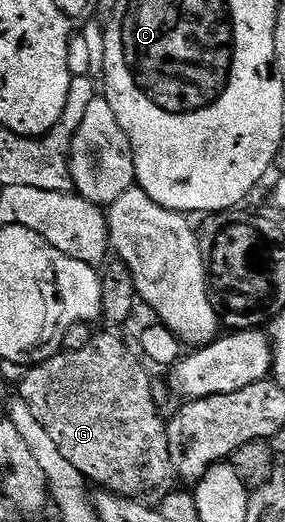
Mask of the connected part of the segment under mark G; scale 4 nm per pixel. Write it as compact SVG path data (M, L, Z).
M96 334L85 346L80 346L77 350L67 350L55 354L53 358L48 358L45 362L35 363L18 382L18 388L20 388L18 397L28 403L30 412L34 412L38 424L42 424L42 428L46 428L46 433L50 436L50 440L54 440L58 452L62 452L62 456L66 456L66 460L70 460L70 464L74 464L74 468L78 468L78 472L82 472L82 476L87 478L89 483L96 485L97 482L100 488L105 491L137 500L143 499L145 497L143 494L152 494L155 490L160 489L160 491L163 491L169 485L169 483L167 484L168 477L173 477L174 474L172 461L170 460L168 428L165 415L160 414L154 404L153 375L144 371L145 363L138 357L137 351L133 347L132 351L116 334Z

